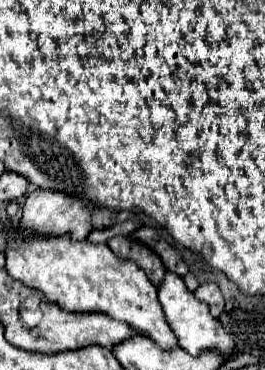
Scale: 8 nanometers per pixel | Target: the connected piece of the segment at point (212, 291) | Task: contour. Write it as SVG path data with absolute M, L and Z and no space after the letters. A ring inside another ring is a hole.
M209 282L209 284L199 286L199 288L195 290L195 296L197 296L201 302L209 304L209 308L211 308L211 316L219 318L219 314L223 312L223 296L221 296L217 284Z

